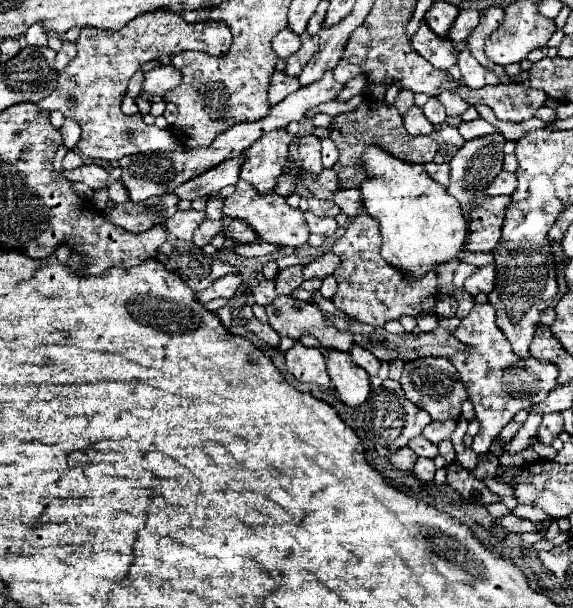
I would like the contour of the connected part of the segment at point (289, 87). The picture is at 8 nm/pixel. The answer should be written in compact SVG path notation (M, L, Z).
M275 72L271 78L271 86L269 86L269 104L275 106L279 104L283 98L287 98L291 92L295 92L299 88L299 80L287 76L285 72Z

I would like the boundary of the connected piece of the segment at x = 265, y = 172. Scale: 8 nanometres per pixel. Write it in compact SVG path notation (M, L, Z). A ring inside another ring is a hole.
M271 132L267 136L263 136L263 140L257 140L251 148L247 148L245 154L245 162L241 166L241 178L249 184L253 184L255 188L259 188L259 192L271 192L277 178L283 174L283 166L287 162L287 154L289 154L289 144L291 140L295 140L291 134L287 132Z

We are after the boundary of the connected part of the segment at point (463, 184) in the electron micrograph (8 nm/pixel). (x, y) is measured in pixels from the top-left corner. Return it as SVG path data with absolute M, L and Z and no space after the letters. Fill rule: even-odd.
M495 132L495 134L487 134L487 136L467 140L459 148L459 152L453 156L453 160L451 160L451 182L447 186L447 192L459 200L463 214L469 214L471 204L479 204L479 200L487 198L485 190L491 184L491 180L501 172L501 166L503 166L503 144L505 144L505 138Z

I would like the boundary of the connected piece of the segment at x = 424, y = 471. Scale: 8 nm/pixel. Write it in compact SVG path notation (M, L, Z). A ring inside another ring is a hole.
M417 458L415 466L413 466L413 476L421 482L433 482L433 476L435 476L435 464L433 460L427 460L427 458Z

